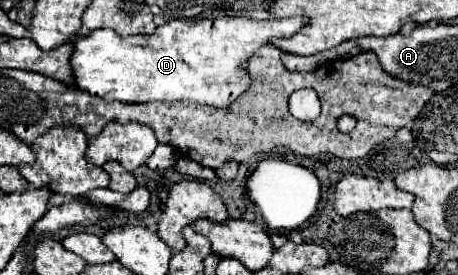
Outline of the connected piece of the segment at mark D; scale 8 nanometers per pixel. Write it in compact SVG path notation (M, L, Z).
M218 16L218 18L192 18L192 20L168 20L156 28L154 34L134 34L122 38L118 32L104 28L92 30L86 38L74 40L74 54L70 64L74 68L76 86L92 96L104 100L120 100L128 104L144 102L186 102L208 106L230 106L250 88L250 72L244 66L258 48L268 46L272 38L290 38L310 22L306 16L280 18L280 20L252 20L244 16Z

